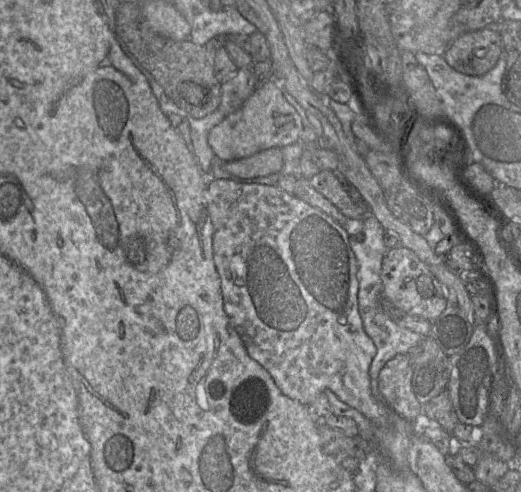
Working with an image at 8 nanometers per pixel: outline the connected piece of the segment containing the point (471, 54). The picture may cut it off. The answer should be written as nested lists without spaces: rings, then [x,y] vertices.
[[[496,25],[472,30],[455,39],[443,54],[448,64],[466,75],[489,72],[503,52],[503,40]]]

